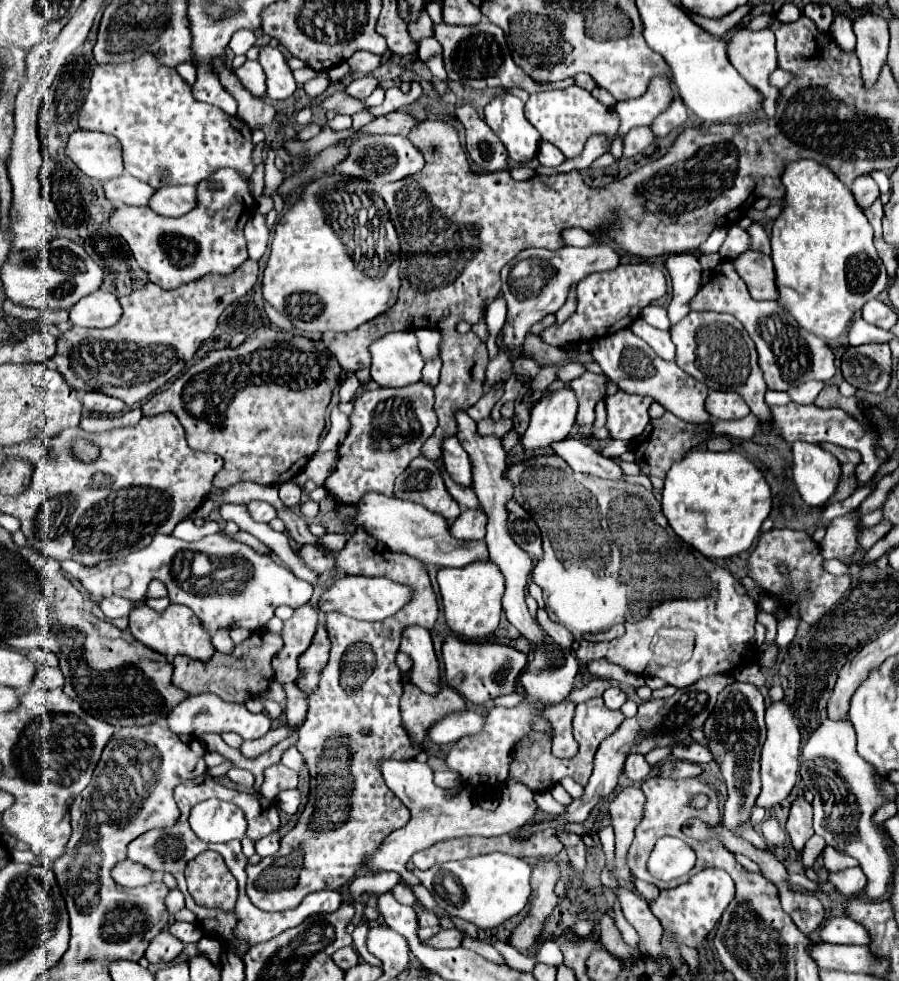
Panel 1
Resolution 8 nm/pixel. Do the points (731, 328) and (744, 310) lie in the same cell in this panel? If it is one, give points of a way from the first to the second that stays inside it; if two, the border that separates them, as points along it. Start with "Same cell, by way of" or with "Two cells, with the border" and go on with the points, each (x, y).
Two cells, with the border (692, 310), (731, 314), (743, 324), (749, 337), (754, 341), (758, 353), (758, 362), (768, 390)

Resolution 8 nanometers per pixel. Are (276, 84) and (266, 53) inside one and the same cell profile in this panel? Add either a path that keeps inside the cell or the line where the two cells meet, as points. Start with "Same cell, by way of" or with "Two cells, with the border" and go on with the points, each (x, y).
Same cell, by way of (271, 73)

